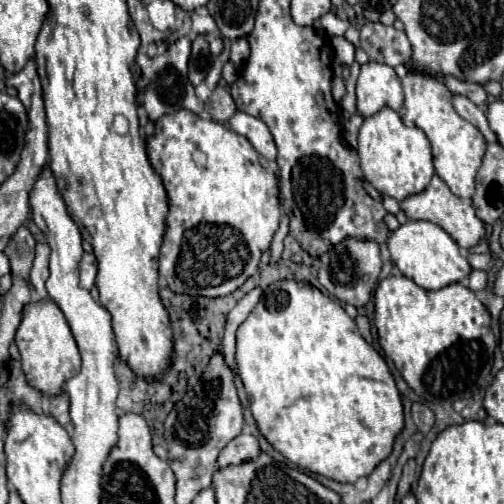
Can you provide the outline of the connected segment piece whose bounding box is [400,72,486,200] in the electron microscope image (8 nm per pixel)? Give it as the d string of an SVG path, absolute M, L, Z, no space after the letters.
M408 72L402 78L402 88L404 88L404 106L400 108L402 122L406 126L416 126L424 130L424 134L432 144L436 174L448 184L448 188L462 200L472 198L474 178L486 148L484 136L476 126L472 126L470 122L466 122L456 114L450 102L450 90L442 82L418 72Z

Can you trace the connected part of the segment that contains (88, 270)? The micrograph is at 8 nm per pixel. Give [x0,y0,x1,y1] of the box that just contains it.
[80,254,98,290]

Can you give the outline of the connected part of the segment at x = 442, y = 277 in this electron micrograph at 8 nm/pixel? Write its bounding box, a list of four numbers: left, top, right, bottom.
[386,220,472,290]

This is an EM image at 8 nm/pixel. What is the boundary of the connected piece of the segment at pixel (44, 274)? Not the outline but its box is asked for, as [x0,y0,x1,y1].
[30,242,50,300]

